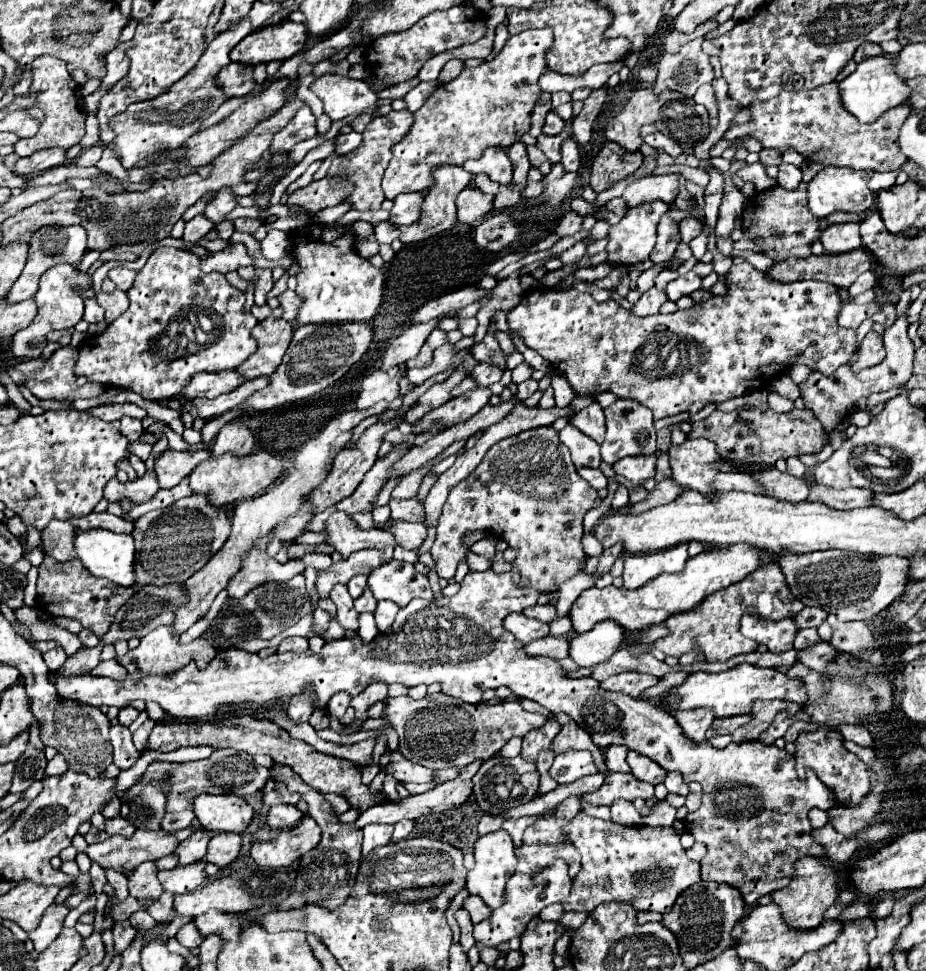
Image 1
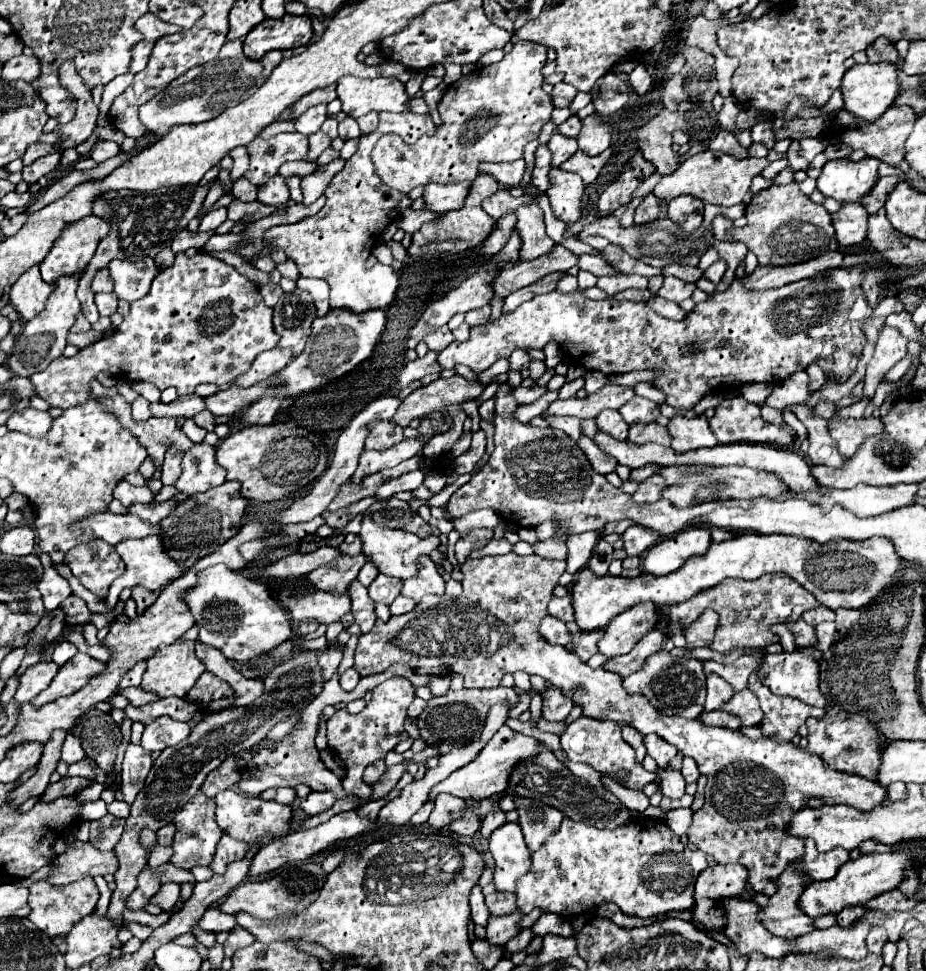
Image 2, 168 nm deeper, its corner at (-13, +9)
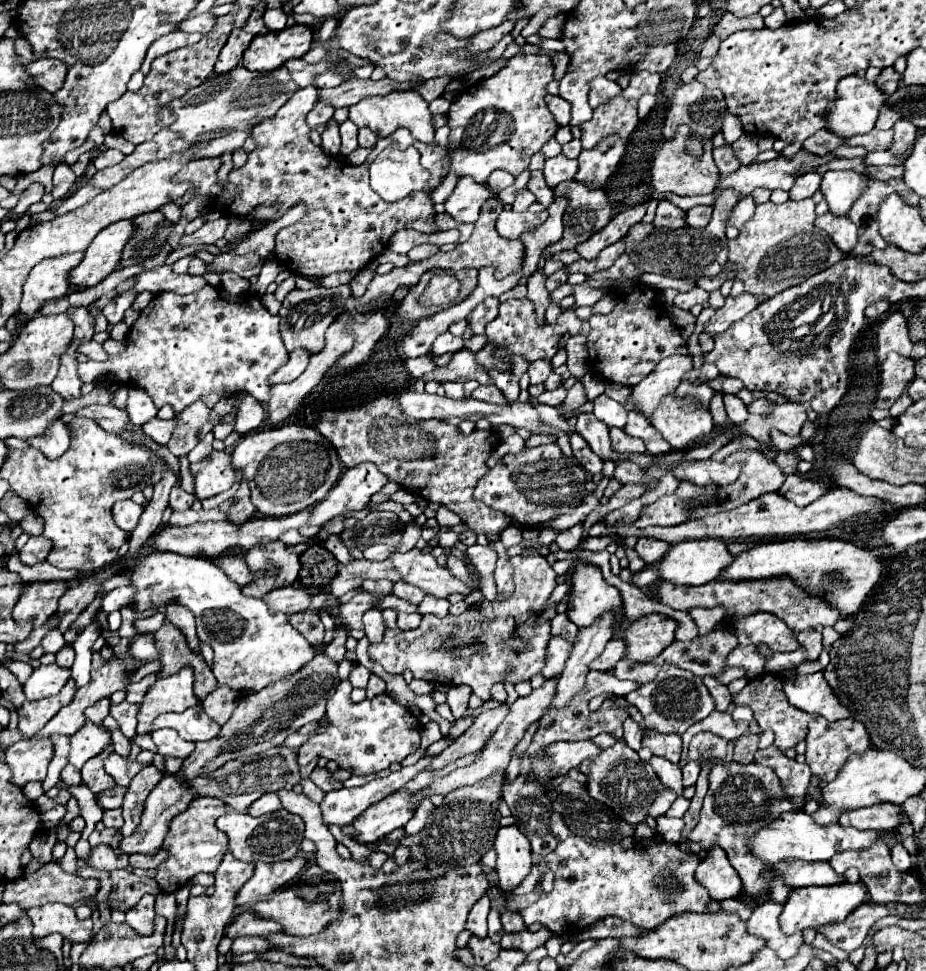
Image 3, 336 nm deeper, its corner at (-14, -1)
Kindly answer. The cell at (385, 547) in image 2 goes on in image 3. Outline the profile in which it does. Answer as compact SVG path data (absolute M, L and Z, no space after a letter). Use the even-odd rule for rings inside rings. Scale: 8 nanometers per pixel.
M418 547L400 553L394 551L388 561L392 561L394 569L402 575L404 583L410 583L414 587L420 587L428 595L434 597L448 597L450 593L470 593L472 589L464 585L460 579L452 577L450 571L436 563L436 559L430 553L422 553Z

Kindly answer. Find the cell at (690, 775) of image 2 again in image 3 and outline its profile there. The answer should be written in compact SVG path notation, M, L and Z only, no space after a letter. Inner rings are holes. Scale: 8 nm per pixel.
M688 761L686 767L682 767L682 773L684 773L684 787L696 785L696 779L700 775L700 763L698 761Z

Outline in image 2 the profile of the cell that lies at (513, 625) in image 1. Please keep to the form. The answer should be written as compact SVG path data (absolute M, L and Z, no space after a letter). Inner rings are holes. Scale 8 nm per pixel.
M551 615L543 617L539 631L541 631L541 635L543 635L551 645L563 645L563 647L567 647L567 645L571 643L571 641L569 641L571 631L567 629L567 625L565 625L563 621L557 621L557 619L551 617Z

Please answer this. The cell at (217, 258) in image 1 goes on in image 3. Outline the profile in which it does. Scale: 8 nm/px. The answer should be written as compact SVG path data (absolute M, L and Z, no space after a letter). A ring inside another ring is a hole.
M314 85L298 89L272 119L266 119L254 127L252 135L256 135L258 145L248 155L244 167L230 171L224 187L220 187L216 179L216 171L220 167L218 157L192 161L186 165L186 171L178 175L178 179L194 183L194 191L186 193L186 199L178 199L178 205L184 205L192 195L200 193L210 199L218 199L230 213L236 215L250 215L258 207L258 221L266 221L278 219L290 205L304 201L308 205L306 217L276 235L276 259L284 267L290 265L290 271L298 271L298 275L310 279L322 279L340 271L360 271L386 249L390 237L398 229L418 229L422 233L432 231L432 187L430 191L414 191L414 195L408 195L396 203L386 203L368 185L368 163L374 161L388 143L396 141L400 149L416 145L424 167L432 175L442 175L442 171L446 171L446 149L416 141L406 128L399 128L392 135L380 139L368 159L358 167L352 167L344 159L326 155L308 139L310 129L306 125L306 115L314 107L316 97L318 89Z

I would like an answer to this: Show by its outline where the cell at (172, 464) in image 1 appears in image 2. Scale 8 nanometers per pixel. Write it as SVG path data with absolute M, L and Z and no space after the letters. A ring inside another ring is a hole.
M169 449L165 455L165 463L163 463L163 475L161 481L163 485L175 485L177 479L181 477L181 457L183 453L179 453L177 449Z

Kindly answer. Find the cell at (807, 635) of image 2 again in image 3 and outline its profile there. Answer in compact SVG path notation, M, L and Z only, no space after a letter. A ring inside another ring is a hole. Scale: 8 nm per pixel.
M756 613L736 623L734 633L742 645L766 643L772 651L796 651L800 647L796 633L772 613Z

